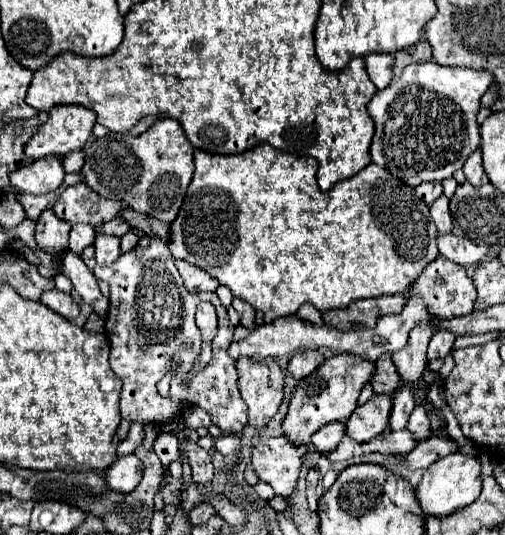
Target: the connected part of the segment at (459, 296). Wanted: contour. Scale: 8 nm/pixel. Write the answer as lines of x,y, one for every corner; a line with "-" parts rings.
437,256
429,266
425,266
423,274
411,284
409,292
411,294
419,294
419,296
425,296
425,304
427,304
427,310
443,320
447,318
457,318
457,316
463,316
463,314
471,314
473,312
473,302
477,298
477,292
475,292
475,286
471,282
471,278
465,274
465,268
443,258
443,256

